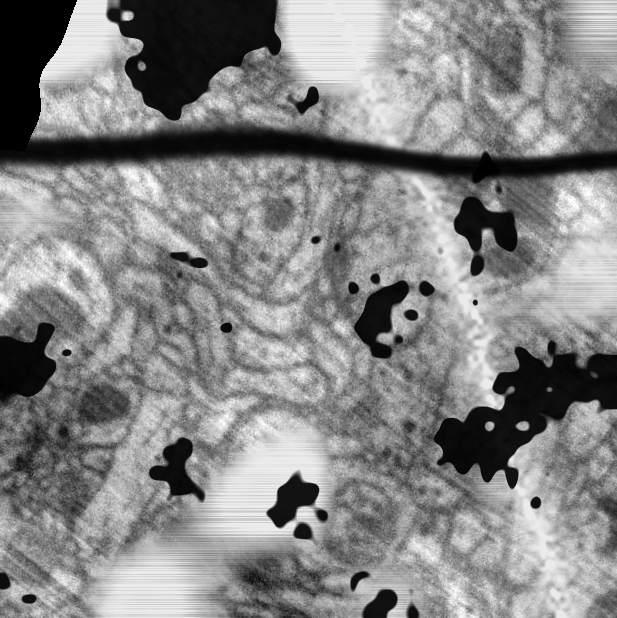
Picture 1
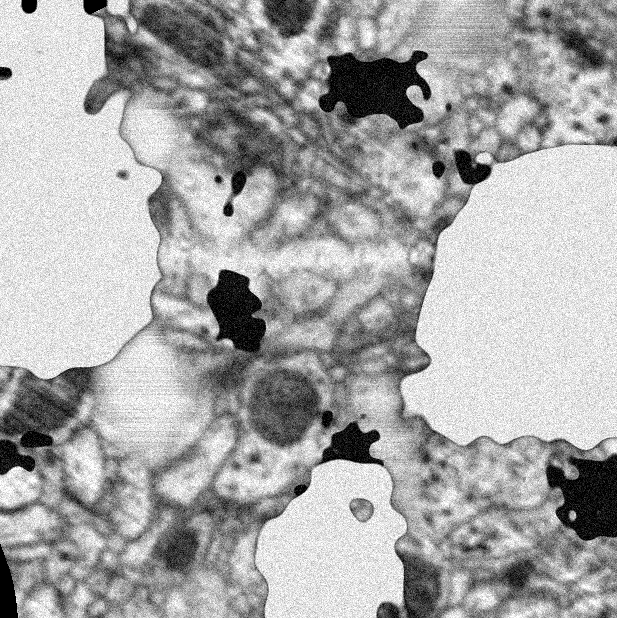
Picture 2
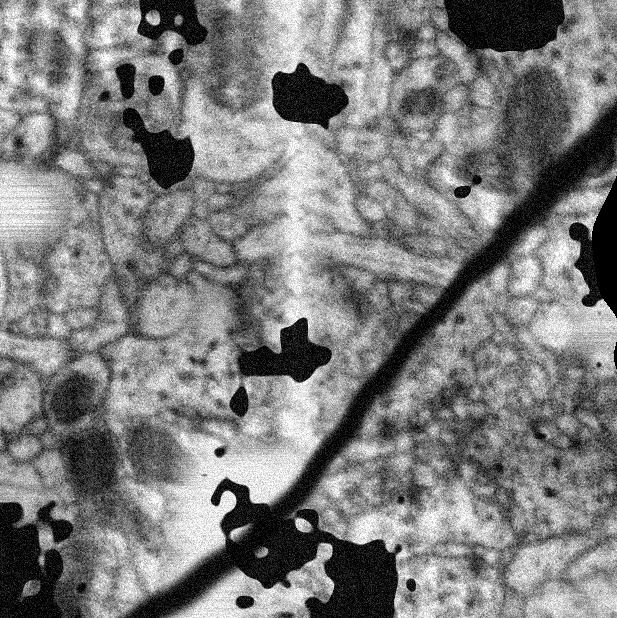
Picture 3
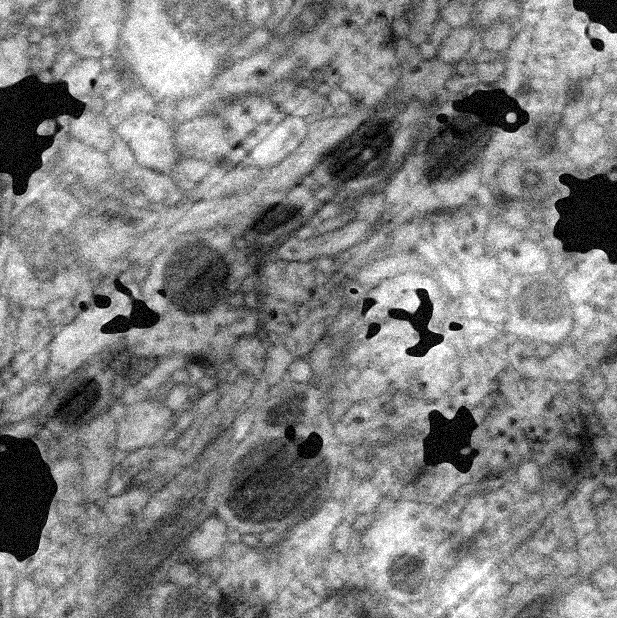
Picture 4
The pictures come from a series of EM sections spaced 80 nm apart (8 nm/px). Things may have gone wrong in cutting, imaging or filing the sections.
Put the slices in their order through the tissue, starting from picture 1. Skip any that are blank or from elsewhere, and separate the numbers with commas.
1, 3, 2, 4

